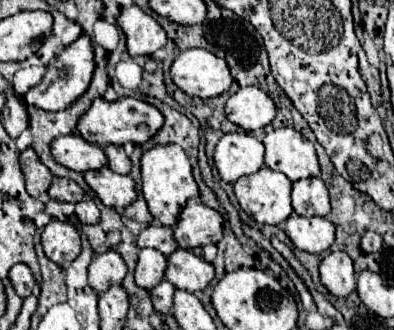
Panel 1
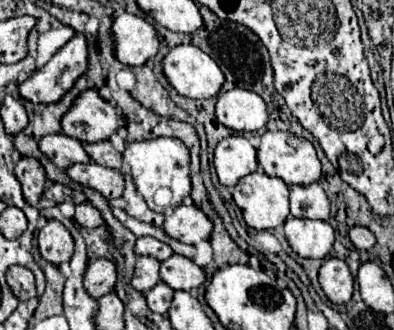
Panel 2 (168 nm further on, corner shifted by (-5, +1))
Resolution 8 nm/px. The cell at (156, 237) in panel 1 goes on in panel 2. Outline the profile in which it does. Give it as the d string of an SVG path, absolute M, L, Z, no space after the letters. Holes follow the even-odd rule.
M140 237L134 245L134 251L136 255L148 255L158 261L166 261L172 255L172 249L154 237Z

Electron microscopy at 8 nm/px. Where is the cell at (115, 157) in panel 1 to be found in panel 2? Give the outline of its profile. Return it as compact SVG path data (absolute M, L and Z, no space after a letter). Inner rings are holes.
M98 141L98 143L84 143L84 151L88 153L88 157L102 165L102 167L110 167L110 169L122 169L122 155L108 143L108 141Z

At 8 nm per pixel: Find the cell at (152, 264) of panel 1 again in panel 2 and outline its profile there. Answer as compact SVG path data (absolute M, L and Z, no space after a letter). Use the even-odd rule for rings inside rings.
M138 257L130 285L140 293L150 291L160 281L158 267L160 267L160 261L156 261L152 257Z

